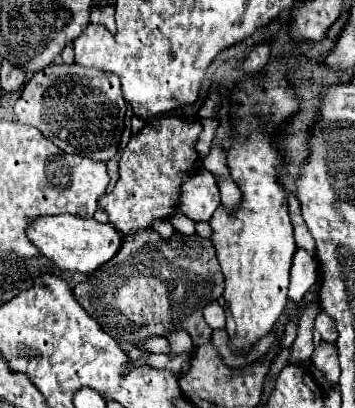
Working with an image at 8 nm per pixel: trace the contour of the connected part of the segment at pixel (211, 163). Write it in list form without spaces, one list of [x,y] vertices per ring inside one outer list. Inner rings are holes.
[[[213,145],[211,153],[203,159],[203,167],[207,171],[211,171],[215,177],[229,177],[229,169],[225,165],[225,157],[227,157],[225,149],[221,145]]]

